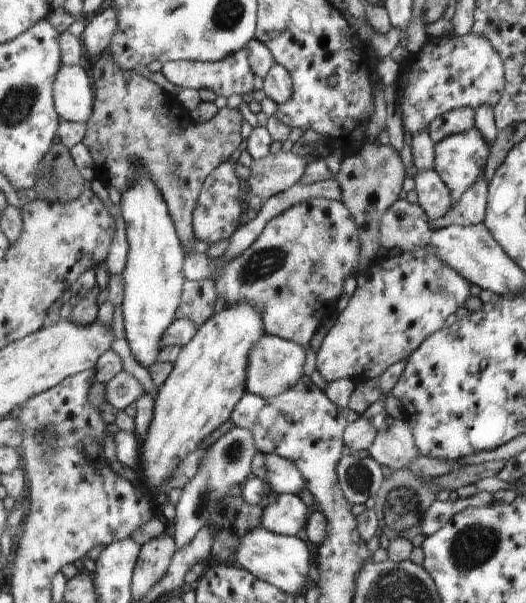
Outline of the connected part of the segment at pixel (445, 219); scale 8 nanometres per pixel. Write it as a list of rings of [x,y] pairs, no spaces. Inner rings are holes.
[[[479,178],[458,202],[451,206],[450,212],[438,220],[430,220],[435,228],[448,225],[470,226],[483,222],[486,214],[488,183],[486,178]]]

